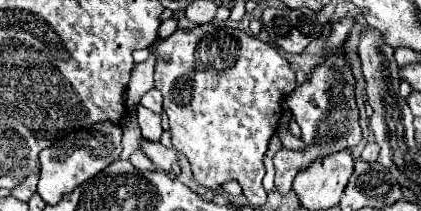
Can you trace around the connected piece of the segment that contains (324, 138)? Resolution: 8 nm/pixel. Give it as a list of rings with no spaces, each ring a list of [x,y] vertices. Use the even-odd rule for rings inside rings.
[[[345,16],[337,20],[331,28],[331,34],[327,38],[327,44],[323,48],[323,62],[317,64],[311,70],[311,76],[297,86],[287,96],[287,106],[291,108],[291,114],[295,116],[297,124],[301,126],[301,140],[307,144],[303,150],[287,150],[281,148],[273,156],[275,166],[275,190],[279,194],[289,194],[293,178],[311,166],[315,160],[331,156],[341,150],[351,150],[361,142],[361,128],[359,128],[359,108],[355,102],[355,78],[351,72],[351,64],[347,62],[347,52],[343,48],[349,30],[355,26],[355,20],[351,16]]]

